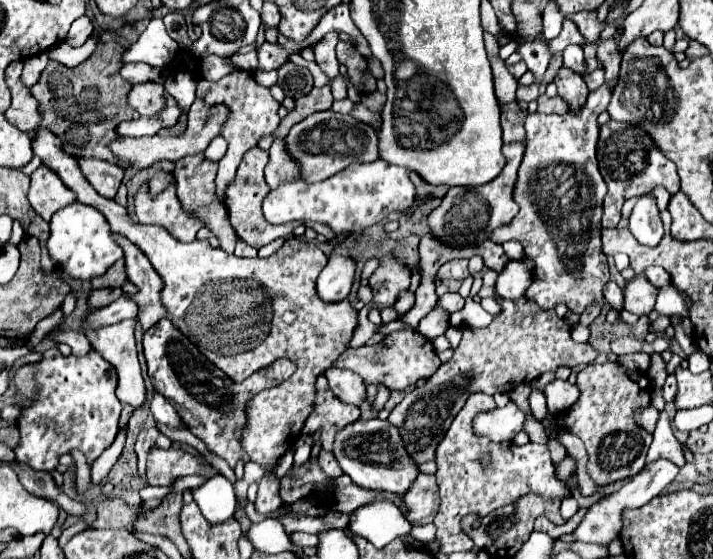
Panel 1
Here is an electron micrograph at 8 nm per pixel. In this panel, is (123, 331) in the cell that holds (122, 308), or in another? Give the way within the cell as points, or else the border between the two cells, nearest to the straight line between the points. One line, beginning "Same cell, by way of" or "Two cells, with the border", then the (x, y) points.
Two cells, with the border (96, 309), (87, 317), (88, 324), (91, 324), (94, 328), (109, 326), (119, 323), (119, 321), (136, 318)

